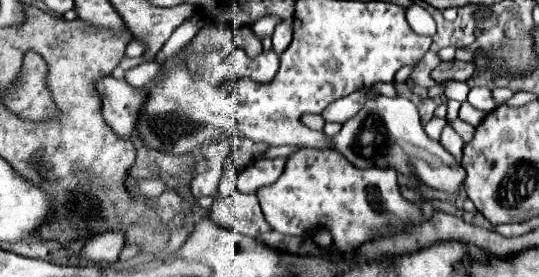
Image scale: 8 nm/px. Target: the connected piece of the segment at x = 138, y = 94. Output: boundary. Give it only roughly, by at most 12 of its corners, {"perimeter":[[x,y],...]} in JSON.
{"perimeter":[[114,77],[96,87],[102,113],[130,139],[148,93]]}

